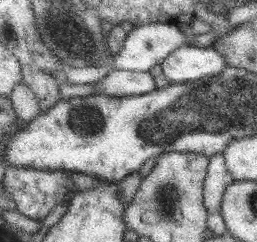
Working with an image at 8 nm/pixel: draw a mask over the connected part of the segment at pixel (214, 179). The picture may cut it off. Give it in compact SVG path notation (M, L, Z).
M221 153L208 158L206 175L202 186L202 201L207 214L219 212L223 189L233 181L224 165Z

